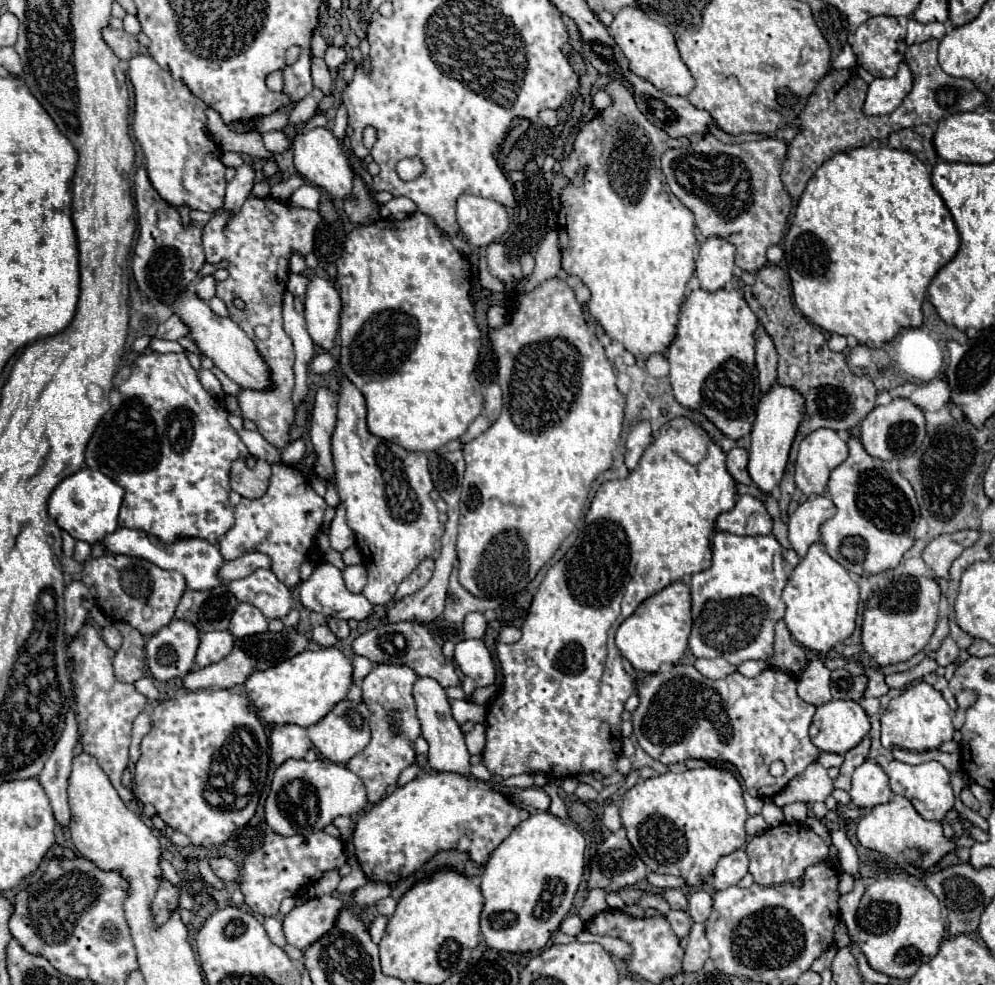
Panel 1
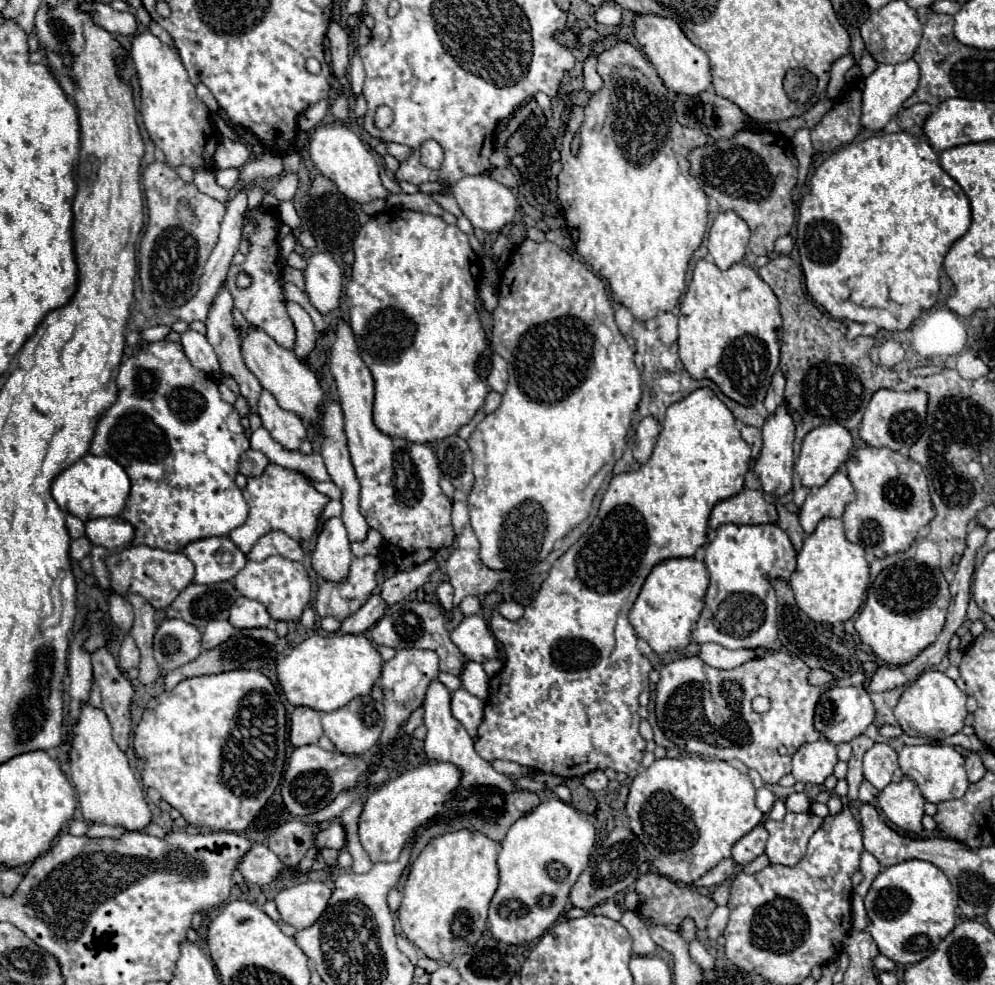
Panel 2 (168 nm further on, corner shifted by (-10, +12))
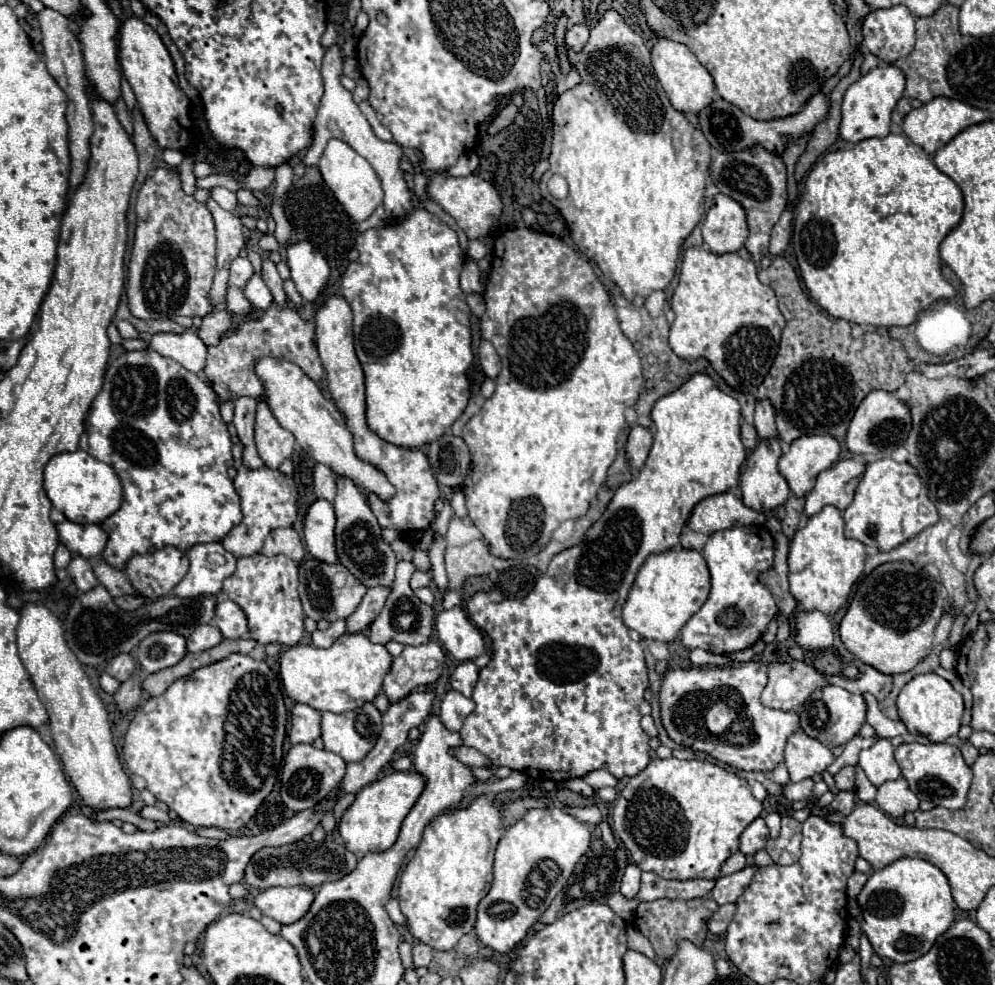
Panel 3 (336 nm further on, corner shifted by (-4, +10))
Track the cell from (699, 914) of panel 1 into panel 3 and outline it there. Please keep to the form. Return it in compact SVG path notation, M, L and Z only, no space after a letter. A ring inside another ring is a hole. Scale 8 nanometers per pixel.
M746 865L744 869L736 871L732 875L726 875L726 877L716 879L716 885L712 889L712 899L718 905L734 903L742 895L742 891L750 885L750 879L754 877L754 871L758 871L756 865Z

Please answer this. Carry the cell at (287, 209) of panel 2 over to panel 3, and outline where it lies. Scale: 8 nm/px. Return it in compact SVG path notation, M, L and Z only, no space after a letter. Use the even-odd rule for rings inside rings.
M288 163L282 164L276 168L275 172L275 193L277 196L282 197L290 189L292 185L292 178L294 173Z

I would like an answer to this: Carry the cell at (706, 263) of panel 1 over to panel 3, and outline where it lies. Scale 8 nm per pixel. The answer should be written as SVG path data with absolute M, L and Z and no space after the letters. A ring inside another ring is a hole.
M718 193L702 223L702 237L714 253L734 253L748 239L746 211L728 195Z

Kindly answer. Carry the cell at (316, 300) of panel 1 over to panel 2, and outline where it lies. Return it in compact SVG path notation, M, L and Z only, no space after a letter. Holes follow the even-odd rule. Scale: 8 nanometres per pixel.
M312 255L308 259L304 277L308 299L322 315L338 309L342 295L342 271L330 255Z

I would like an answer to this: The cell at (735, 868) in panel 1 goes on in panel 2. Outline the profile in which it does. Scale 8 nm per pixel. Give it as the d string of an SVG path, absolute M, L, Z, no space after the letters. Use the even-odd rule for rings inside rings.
M762 825L754 827L748 835L744 835L740 841L734 843L732 861L736 865L748 865L750 861L754 861L758 855L764 853L766 839L768 839L768 831Z

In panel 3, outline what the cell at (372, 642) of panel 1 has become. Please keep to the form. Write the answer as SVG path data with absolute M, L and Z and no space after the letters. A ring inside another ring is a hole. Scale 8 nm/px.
M400 561L396 567L396 581L392 585L392 591L386 599L386 605L382 607L380 615L370 625L370 641L372 643L388 643L398 641L404 645L422 645L430 639L432 627L434 627L434 611L426 603L422 603L416 593L410 589L410 575L416 571L416 565L412 561Z

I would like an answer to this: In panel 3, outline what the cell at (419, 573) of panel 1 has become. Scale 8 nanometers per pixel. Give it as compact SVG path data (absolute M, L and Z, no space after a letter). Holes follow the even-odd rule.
M388 587L368 589L368 593L362 599L362 603L346 619L346 633L360 633L360 631L364 631L376 619L380 609L384 607L384 601L386 601L388 595L390 595Z

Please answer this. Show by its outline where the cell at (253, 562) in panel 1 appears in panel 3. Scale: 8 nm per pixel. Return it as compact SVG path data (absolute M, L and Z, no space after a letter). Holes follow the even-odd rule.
M294 527L274 529L266 537L264 547L262 547L262 555L278 555L278 553L294 559L296 563L300 563L306 557L306 549L304 549L302 539Z

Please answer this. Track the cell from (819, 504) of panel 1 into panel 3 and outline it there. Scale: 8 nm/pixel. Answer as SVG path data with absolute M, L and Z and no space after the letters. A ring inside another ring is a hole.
M840 459L830 469L822 471L816 479L814 489L806 497L804 513L808 517L816 515L822 507L834 505L844 511L854 497L854 489L866 471L866 461Z

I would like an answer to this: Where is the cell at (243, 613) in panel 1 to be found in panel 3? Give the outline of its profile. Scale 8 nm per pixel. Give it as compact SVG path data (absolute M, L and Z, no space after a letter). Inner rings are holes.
M230 599L218 601L218 607L214 611L214 623L226 639L244 639L248 635L246 615Z

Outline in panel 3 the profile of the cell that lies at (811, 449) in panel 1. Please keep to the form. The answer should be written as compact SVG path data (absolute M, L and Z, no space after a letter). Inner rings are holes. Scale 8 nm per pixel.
M804 435L794 439L788 453L782 453L778 471L788 481L790 491L796 497L804 497L812 487L820 471L832 467L838 461L840 445L830 435Z

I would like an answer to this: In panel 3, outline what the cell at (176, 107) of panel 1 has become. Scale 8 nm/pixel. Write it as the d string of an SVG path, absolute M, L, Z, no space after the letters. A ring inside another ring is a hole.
M130 17L120 27L120 67L130 83L138 107L144 113L152 137L162 149L182 149L190 143L192 121L188 115L188 97L178 85L176 69L160 35L146 25L140 17Z

